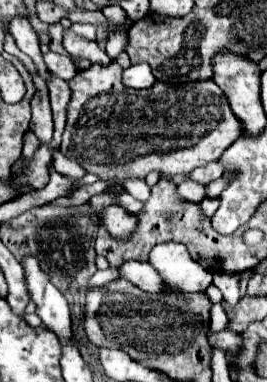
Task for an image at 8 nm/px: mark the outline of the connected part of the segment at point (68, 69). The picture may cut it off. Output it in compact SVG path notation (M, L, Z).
M49 52L43 56L45 58L45 64L49 66L49 70L63 78L63 80L71 80L75 74L77 74L77 66L73 64L73 60L69 56L61 56L61 54L55 54L55 52Z

